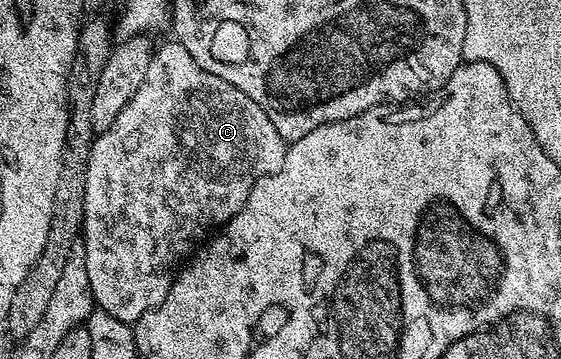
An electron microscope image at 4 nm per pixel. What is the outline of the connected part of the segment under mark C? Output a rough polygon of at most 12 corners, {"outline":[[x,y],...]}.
{"outline":[[181,43],[93,141],[80,238],[130,325],[283,165]]}

